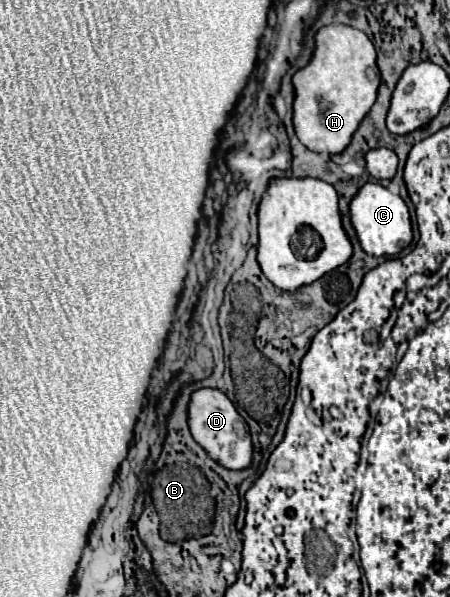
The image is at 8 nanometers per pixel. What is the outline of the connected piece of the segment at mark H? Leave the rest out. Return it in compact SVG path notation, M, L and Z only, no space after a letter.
M326 25L316 35L316 51L312 61L294 75L296 99L294 99L294 131L302 145L314 153L340 155L352 141L358 125L376 101L378 85L382 81L380 69L376 65L376 49L366 33L348 25Z

